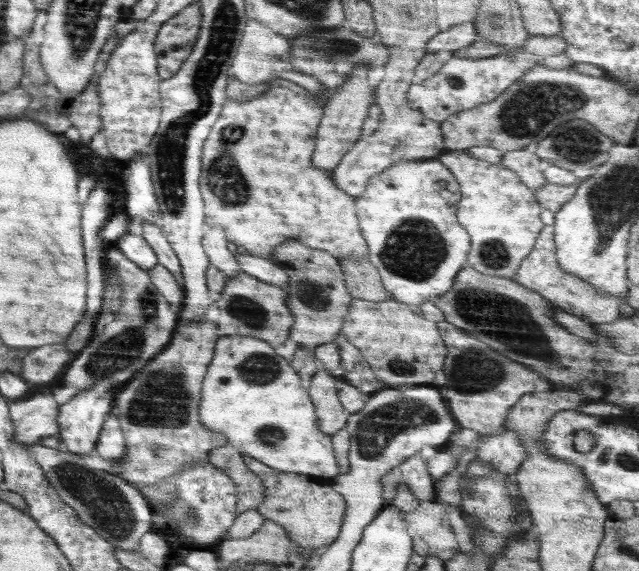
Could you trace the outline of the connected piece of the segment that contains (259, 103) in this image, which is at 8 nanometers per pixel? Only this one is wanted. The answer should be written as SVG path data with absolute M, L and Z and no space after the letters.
M286 79L270 81L268 90L250 99L250 105L225 101L210 129L210 135L206 137L201 159L202 177L199 187L204 199L207 228L221 228L227 243L266 260L270 260L277 248L286 241L299 242L302 246L324 251L338 261L343 258L369 258L368 245L362 236L356 213L355 197L338 187L331 173L312 166L312 155L323 115L323 107L308 90Z

